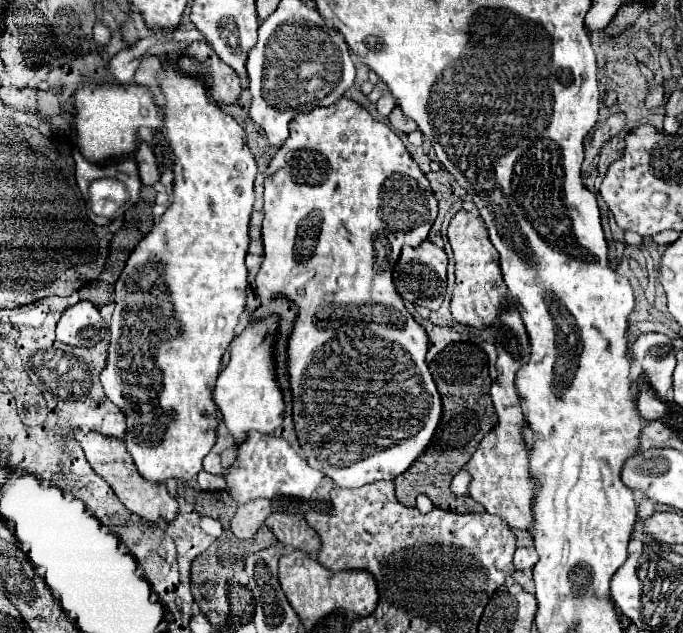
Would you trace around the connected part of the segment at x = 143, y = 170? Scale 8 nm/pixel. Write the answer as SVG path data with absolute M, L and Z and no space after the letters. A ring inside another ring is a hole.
M141 140L138 144L138 153L135 153L136 163L140 169L140 177L144 185L154 185L156 181L160 181L160 173L158 173L158 163L151 147L146 145L146 141Z

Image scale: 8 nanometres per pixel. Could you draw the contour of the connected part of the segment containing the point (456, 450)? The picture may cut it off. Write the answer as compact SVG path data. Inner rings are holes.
M454 343L438 353L438 357L430 363L430 371L444 403L442 423L430 449L426 449L426 453L406 473L402 473L402 477L394 479L396 491L406 491L406 501L402 501L406 507L414 507L410 505L412 499L424 493L434 503L434 507L444 511L484 513L484 507L468 495L454 495L450 491L450 481L470 461L482 437L490 433L494 423L498 421L496 409L490 399L492 379L488 375L488 357L484 349L474 343Z

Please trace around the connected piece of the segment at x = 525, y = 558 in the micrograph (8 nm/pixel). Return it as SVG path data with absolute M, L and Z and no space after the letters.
M520 547L520 549L516 549L516 553L514 553L514 567L520 569L520 571L532 569L532 567L536 565L536 561L538 561L538 555L536 555L534 549Z

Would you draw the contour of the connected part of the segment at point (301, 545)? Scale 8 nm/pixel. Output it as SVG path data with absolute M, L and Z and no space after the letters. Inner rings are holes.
M272 513L266 519L266 525L276 535L276 539L286 547L290 545L304 553L316 553L320 549L318 533L314 533L314 529L308 527L308 523L302 515Z

